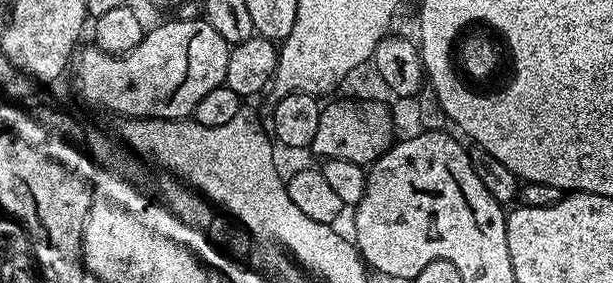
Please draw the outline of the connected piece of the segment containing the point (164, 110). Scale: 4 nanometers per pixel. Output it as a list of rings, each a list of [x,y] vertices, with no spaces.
[[[172,19],[156,29],[148,28],[141,43],[128,53],[106,53],[104,49],[80,48],[73,58],[75,89],[87,101],[120,113],[123,119],[156,117],[182,121],[194,114],[197,103],[227,80],[231,49],[205,19]]]

